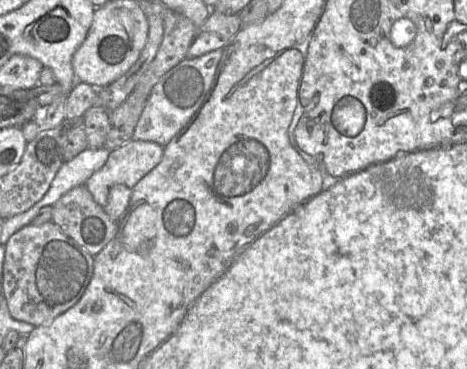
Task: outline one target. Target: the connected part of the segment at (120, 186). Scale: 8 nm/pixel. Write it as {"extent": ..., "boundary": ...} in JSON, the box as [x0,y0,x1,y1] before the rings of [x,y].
{"extent":[85,139,163,221],"boundary":[[[131,139],[110,151],[106,163],[88,178],[85,183],[87,190],[112,220],[119,221],[124,214],[134,186],[160,163],[163,157],[163,148],[155,142]]]}

